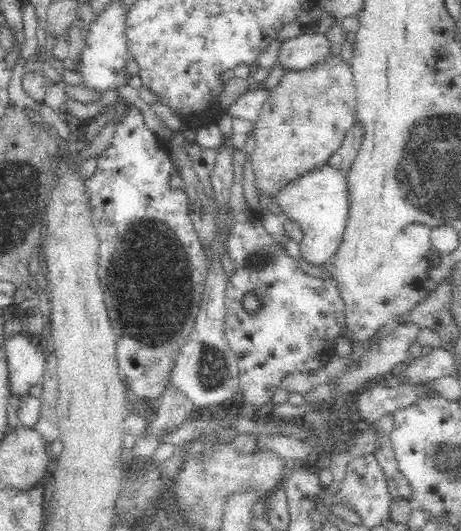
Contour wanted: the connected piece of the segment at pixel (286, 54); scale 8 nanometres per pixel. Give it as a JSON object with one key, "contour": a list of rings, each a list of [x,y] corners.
{"contour":[[[304,33],[280,42],[275,54],[281,70],[301,70],[329,52],[329,42],[323,33]]]}

